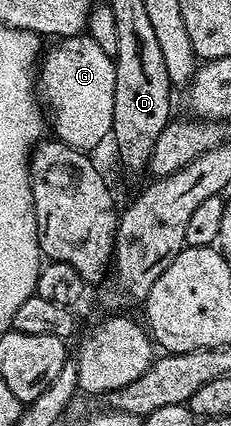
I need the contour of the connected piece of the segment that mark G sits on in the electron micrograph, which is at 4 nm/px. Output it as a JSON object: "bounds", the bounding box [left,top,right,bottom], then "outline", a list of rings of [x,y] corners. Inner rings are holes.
{"bounds":[38,33,116,152],"outline":[[[87,33],[72,35],[69,39],[61,39],[53,44],[48,52],[43,52],[38,63],[38,95],[43,106],[50,112],[51,122],[52,119],[56,122],[55,134],[60,142],[75,147],[78,151],[87,152],[88,147],[98,146],[112,134],[116,65],[113,56],[108,55],[106,49],[99,47],[98,41],[94,41]]]}

